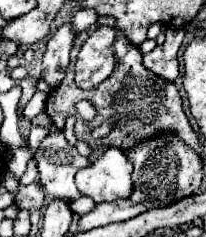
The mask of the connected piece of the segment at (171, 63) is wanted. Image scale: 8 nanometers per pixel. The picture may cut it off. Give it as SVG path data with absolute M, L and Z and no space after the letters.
M174 27L166 29L166 41L148 55L144 55L144 67L166 81L174 81L180 75L178 49L182 45L182 39L184 39L184 29L174 29Z

